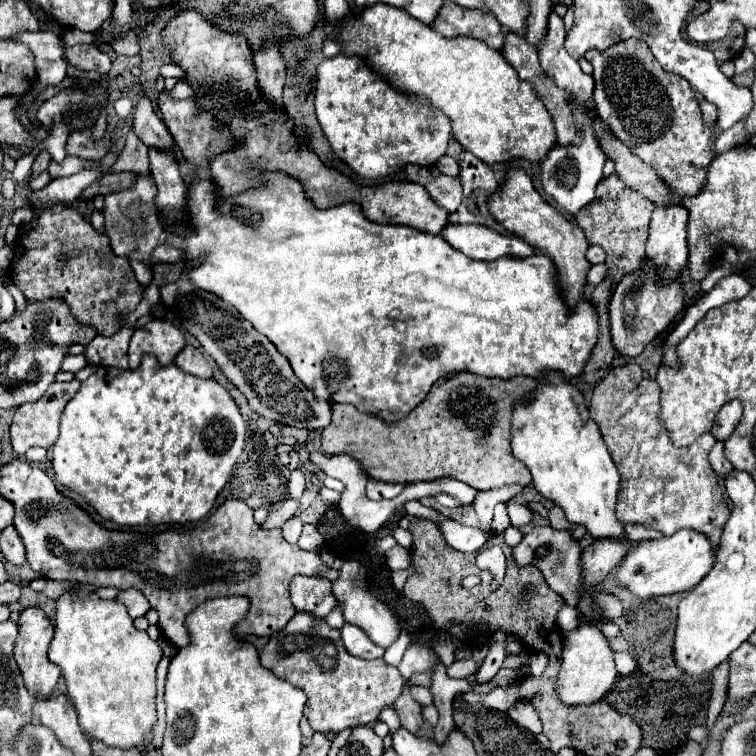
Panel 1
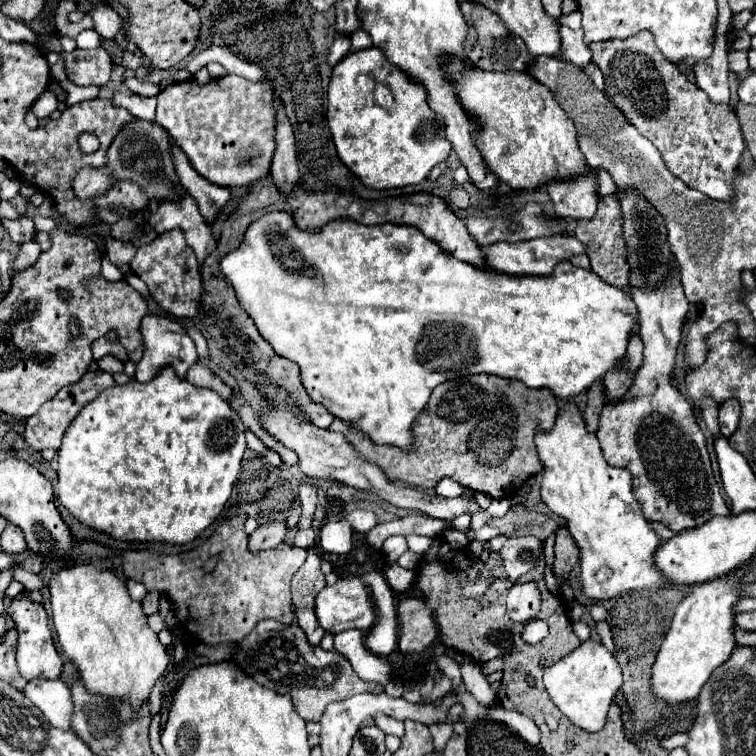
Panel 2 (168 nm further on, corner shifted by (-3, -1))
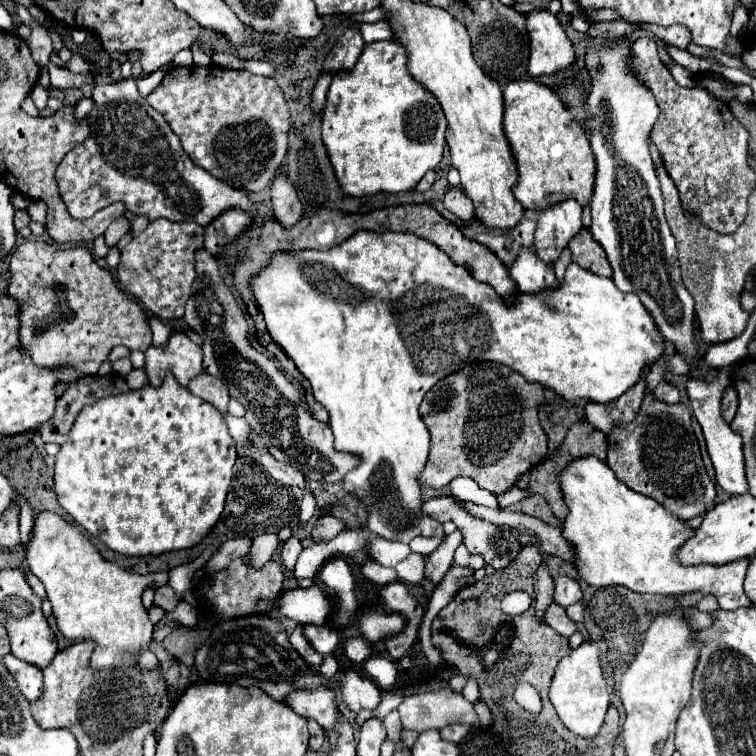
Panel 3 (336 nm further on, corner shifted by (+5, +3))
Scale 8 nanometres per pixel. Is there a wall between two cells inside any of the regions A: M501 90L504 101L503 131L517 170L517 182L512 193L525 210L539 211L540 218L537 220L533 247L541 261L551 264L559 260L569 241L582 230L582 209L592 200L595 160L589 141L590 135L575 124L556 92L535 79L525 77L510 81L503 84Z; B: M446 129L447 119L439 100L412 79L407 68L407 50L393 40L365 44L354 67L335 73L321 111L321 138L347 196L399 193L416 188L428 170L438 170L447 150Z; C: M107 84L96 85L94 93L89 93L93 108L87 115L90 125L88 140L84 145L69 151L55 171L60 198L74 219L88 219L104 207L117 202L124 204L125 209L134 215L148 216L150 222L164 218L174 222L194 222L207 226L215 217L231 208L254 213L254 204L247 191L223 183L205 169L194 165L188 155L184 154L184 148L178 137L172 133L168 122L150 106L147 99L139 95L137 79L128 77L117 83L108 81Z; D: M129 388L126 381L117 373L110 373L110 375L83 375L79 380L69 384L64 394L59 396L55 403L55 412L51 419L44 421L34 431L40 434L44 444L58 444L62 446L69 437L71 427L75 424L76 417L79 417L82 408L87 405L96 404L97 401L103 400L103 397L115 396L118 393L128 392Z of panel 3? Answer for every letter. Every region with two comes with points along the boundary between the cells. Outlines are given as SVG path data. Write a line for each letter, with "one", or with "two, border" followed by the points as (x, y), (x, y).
A: two, border (583, 207), (574, 198), (570, 197), (556, 201), (539, 211)
B: one
C: one
D: one

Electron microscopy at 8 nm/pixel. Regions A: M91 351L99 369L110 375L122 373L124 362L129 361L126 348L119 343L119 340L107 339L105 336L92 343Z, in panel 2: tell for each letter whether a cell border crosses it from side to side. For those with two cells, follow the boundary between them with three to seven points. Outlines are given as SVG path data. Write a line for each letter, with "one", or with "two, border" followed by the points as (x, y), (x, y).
A: two, border (97, 361), (102, 356), (110, 355), (117, 358), (123, 364)

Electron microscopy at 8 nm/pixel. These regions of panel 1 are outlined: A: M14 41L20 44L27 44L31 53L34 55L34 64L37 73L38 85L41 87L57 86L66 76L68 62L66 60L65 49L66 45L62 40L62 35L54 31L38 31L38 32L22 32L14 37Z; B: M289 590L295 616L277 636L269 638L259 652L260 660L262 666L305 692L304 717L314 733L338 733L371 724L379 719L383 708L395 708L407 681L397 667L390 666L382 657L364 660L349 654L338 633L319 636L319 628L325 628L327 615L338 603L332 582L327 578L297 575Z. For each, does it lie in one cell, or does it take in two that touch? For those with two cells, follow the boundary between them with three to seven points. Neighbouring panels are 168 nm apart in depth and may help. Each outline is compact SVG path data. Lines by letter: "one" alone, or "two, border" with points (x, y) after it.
A: one
B: two, border (296, 611), (307, 611), (325, 618)

